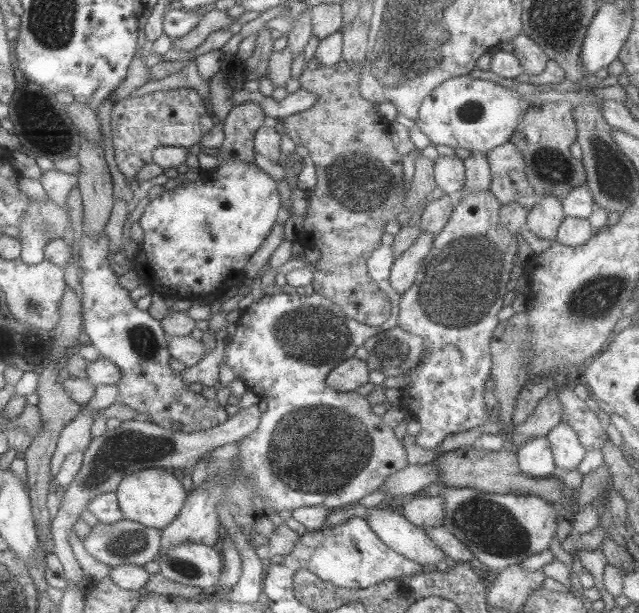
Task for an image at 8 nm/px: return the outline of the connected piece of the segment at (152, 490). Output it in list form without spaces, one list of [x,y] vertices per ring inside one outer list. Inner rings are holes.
[[[161,467],[141,469],[126,475],[118,483],[115,492],[118,508],[122,510],[125,519],[160,530],[175,519],[187,497],[181,479],[175,478],[170,470]]]

